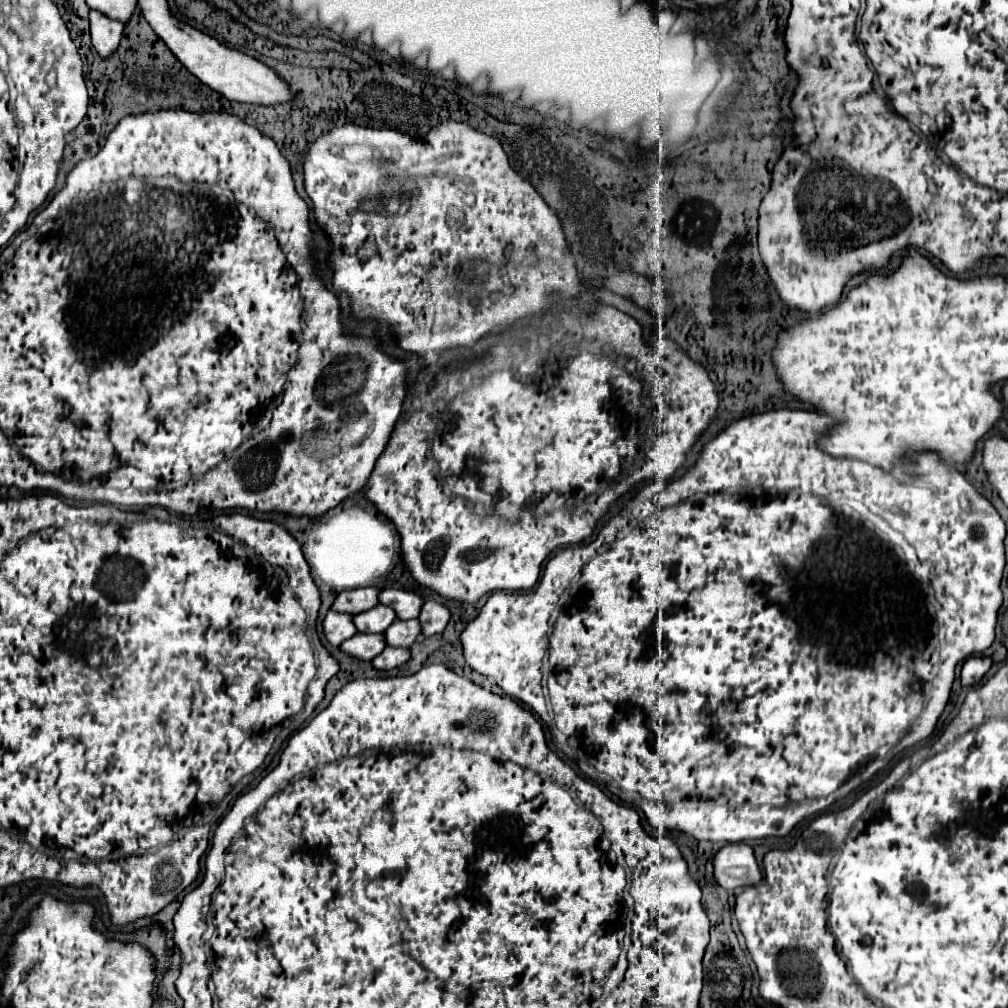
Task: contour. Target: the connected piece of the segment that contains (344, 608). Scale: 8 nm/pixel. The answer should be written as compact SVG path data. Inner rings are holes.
M366 587L366 589L354 589L354 591L342 591L332 609L340 611L340 613L350 613L350 615L358 615L362 611L368 611L372 607L378 605L378 587Z

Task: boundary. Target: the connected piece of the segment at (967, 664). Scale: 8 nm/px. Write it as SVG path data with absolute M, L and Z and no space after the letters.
M970 657L968 661L964 661L962 665L962 687L972 687L978 685L982 681L982 677L988 673L988 669L992 667L992 659L990 657Z

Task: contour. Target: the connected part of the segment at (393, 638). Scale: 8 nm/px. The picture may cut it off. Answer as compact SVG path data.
M396 619L384 631L384 637L386 637L386 643L392 647L410 647L420 633L422 633L422 627L418 619L410 619L410 621Z

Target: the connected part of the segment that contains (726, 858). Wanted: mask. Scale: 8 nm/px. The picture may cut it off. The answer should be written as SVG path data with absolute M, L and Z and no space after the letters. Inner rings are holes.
M744 843L724 845L714 855L714 879L726 891L760 883L762 877L752 847Z

